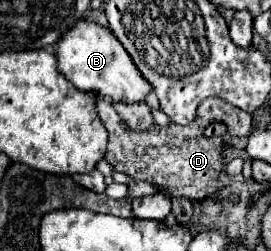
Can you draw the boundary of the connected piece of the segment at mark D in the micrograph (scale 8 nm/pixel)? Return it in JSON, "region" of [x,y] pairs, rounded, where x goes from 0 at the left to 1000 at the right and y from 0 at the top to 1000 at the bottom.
{"region":[[[358,398],[358,446],[380,502],[402,526],[402,582],[387,637],[432,677],[469,693],[491,717],[528,717],[624,781],[668,781],[697,797],[749,797],[786,781],[808,757],[808,693],[823,677],[823,542],[756,542],[756,510],[786,486],[838,502],[845,542],[919,542],[926,534],[926,462],[830,398],[749,398],[720,478],[690,502],[579,502],[557,526],[498,526],[454,494],[454,470],[424,446],[402,398]]]}

